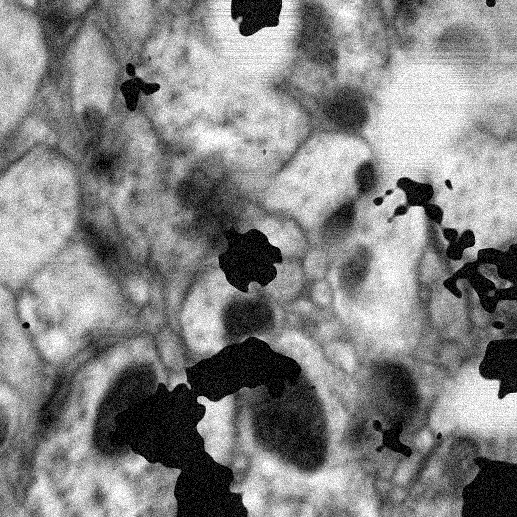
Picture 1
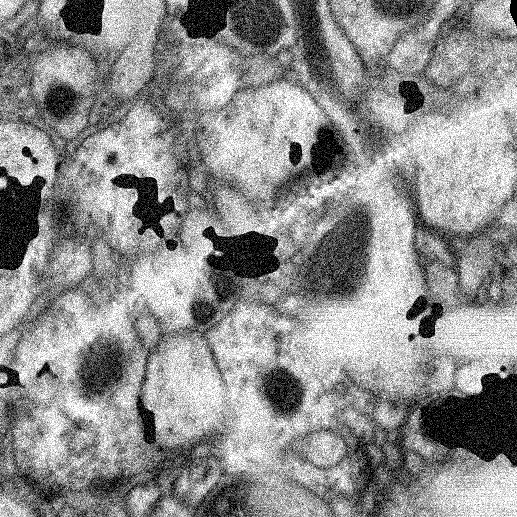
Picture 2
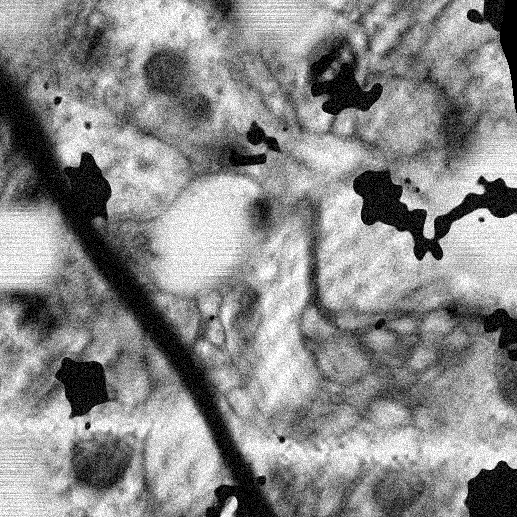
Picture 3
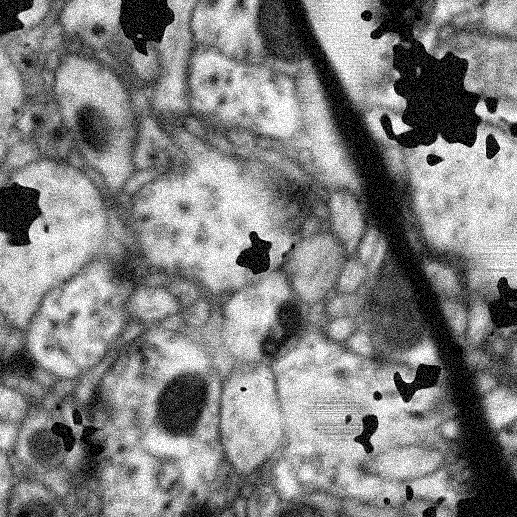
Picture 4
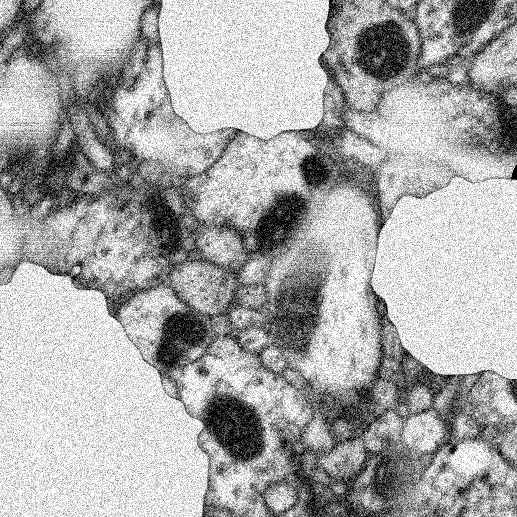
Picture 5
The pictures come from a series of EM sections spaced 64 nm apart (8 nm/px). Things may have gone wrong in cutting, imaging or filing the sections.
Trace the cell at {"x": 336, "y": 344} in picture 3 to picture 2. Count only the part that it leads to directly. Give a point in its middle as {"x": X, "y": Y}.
{"x": 442, "y": 284}

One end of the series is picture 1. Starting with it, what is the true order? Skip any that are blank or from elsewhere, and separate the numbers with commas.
1, 3, 5, 4, 2

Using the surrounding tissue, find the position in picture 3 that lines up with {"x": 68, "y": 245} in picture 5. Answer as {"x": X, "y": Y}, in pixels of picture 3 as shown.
{"x": 67, "y": 261}

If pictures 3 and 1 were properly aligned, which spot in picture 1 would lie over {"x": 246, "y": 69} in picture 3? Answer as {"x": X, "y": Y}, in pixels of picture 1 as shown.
{"x": 377, "y": 34}

